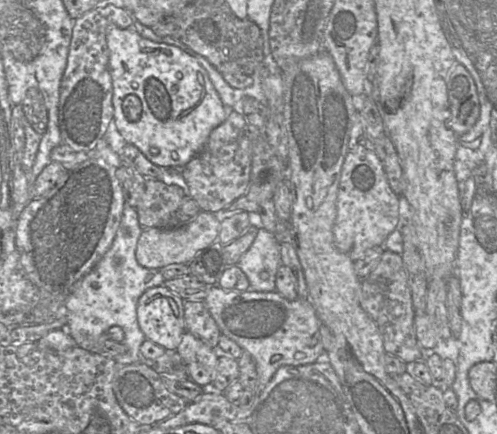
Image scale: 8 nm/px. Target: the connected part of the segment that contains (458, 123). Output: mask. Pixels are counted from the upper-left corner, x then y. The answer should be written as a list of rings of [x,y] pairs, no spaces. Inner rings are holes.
[[[459,62],[451,67],[447,92],[450,107],[449,126],[456,135],[461,136],[477,122],[480,103],[471,74]]]

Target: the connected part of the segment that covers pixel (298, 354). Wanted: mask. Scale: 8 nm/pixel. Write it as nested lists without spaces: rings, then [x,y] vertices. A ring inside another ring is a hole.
[[[212,286],[204,304],[221,334],[236,342],[254,358],[258,374],[256,396],[283,365],[299,366],[317,361],[324,352],[322,323],[309,298],[289,301],[278,292],[224,290]]]

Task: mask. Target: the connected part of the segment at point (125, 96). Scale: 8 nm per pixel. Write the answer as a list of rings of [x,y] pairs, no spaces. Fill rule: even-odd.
[[[110,24],[106,31],[107,46],[109,50],[109,69],[113,85],[112,103],[114,108],[113,122],[124,140],[136,146],[153,164],[167,169],[182,169],[205,145],[213,129],[223,123],[228,116],[228,108],[223,105],[217,91],[215,90],[207,71],[193,57],[180,48],[166,44],[158,43],[141,36],[134,28],[119,28]]]

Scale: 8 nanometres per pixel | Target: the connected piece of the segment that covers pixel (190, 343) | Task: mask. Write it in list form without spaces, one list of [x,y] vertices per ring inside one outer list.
[[[186,331],[177,348],[189,372],[189,378],[199,386],[212,383],[219,360],[217,349],[206,345],[192,333]]]

